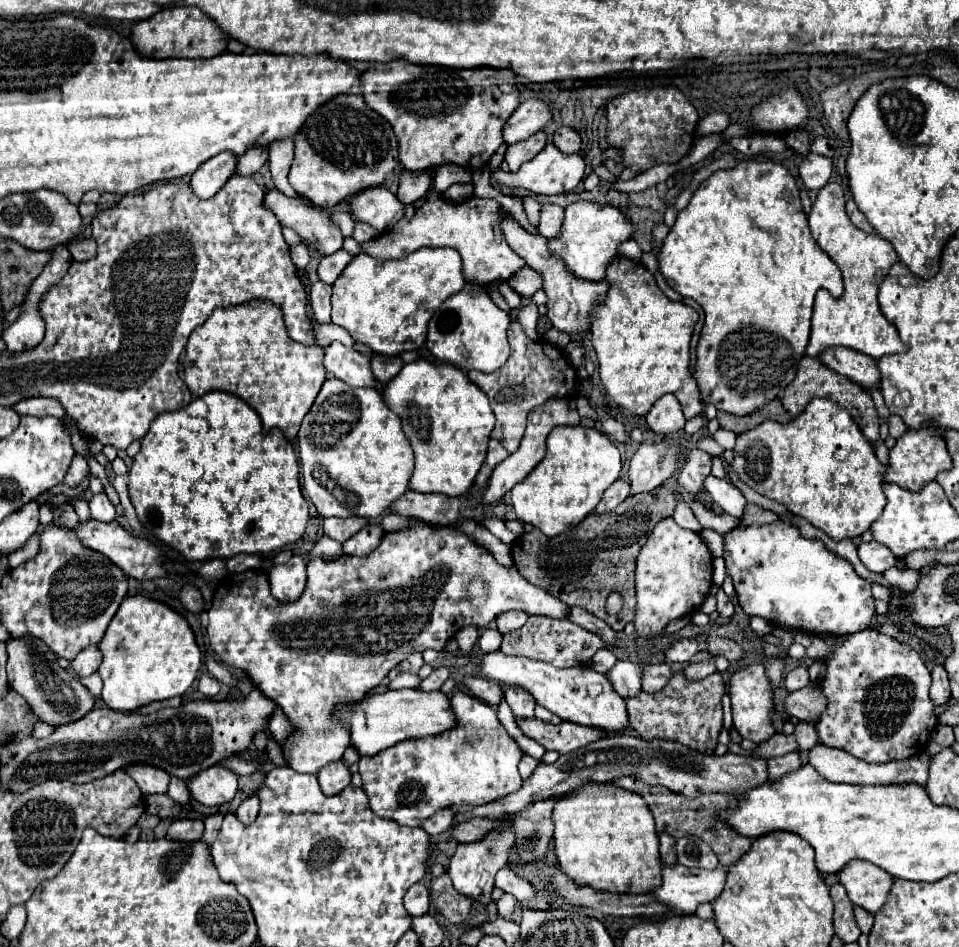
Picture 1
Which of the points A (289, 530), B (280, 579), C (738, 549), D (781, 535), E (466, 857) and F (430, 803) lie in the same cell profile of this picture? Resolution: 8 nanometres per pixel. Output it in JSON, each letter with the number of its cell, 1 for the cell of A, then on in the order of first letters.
{"A":1,"B":2,"C":3,"D":3,"E":4,"F":5}

